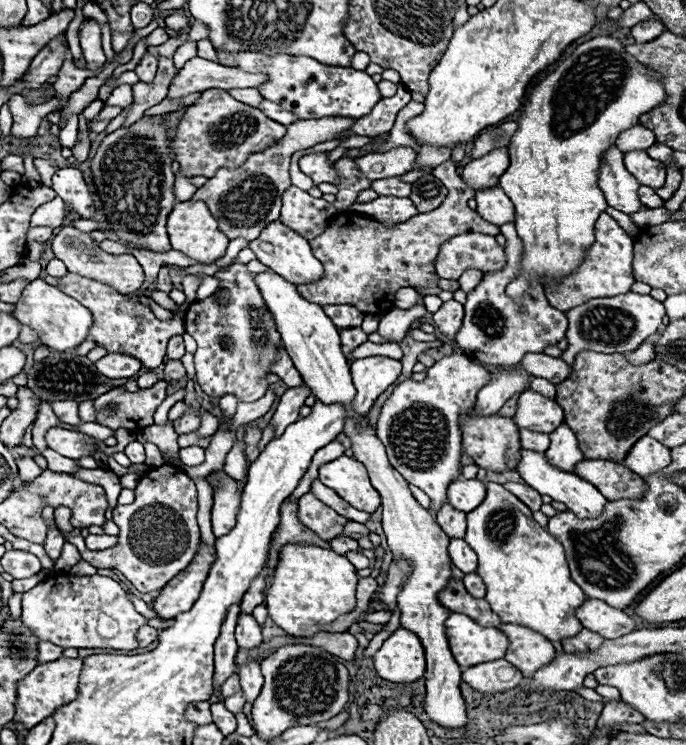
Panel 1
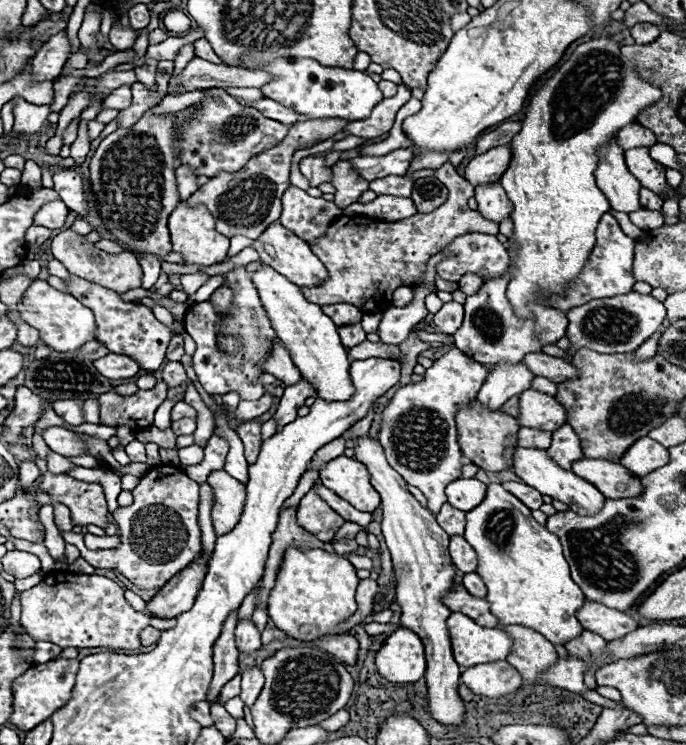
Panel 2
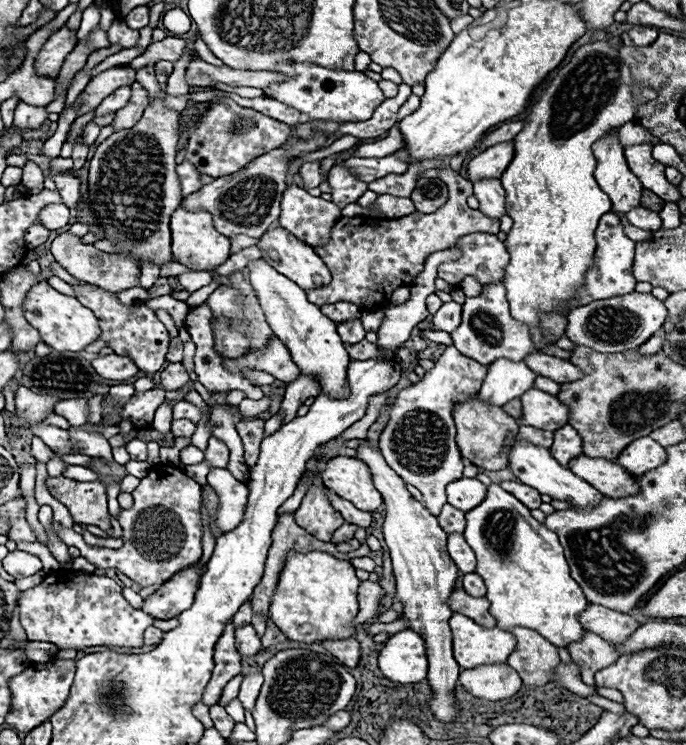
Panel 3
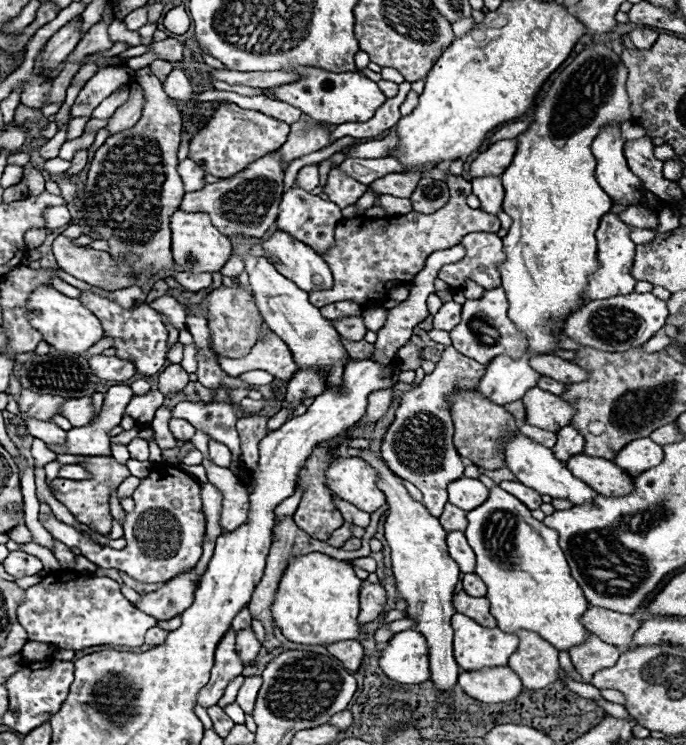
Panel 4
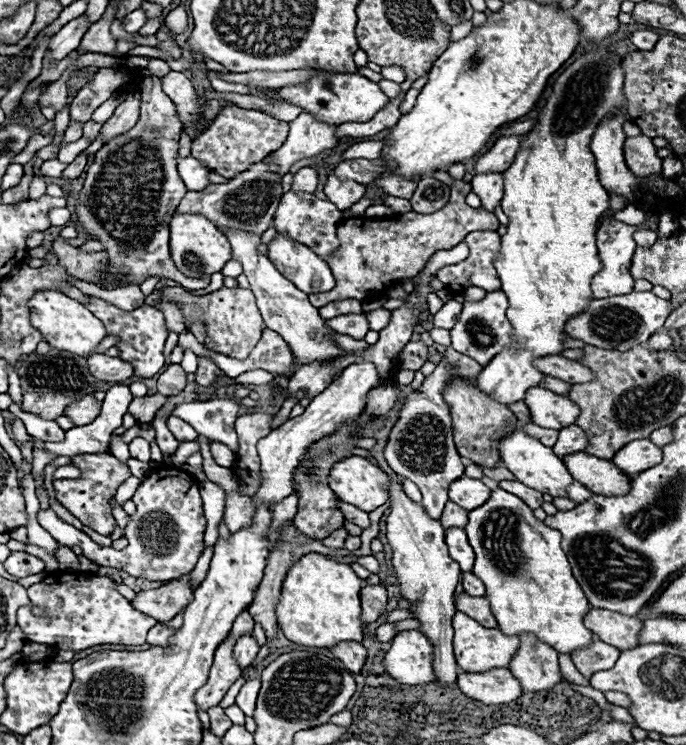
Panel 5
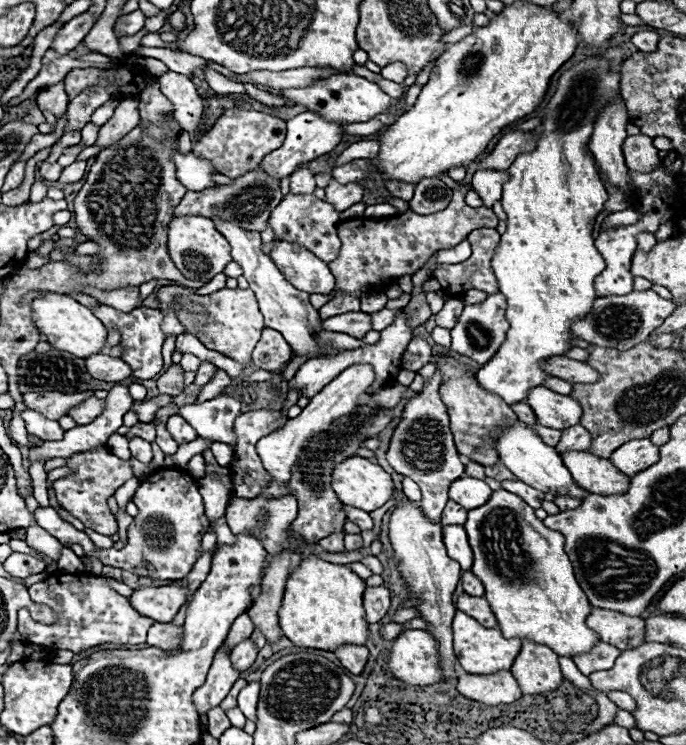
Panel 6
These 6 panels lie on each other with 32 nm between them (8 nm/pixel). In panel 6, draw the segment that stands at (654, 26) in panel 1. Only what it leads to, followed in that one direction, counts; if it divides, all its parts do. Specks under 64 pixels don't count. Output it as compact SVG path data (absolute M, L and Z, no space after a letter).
M636 32L630 42L640 50L640 52L654 52L656 44L658 44L658 34L656 32Z

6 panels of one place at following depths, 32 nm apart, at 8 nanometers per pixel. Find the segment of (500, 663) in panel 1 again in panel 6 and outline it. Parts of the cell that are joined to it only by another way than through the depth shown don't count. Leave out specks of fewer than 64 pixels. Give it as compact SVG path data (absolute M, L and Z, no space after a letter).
M498 670L492 674L466 674L462 672L456 680L456 688L486 706L510 704L522 696L516 678L508 670Z

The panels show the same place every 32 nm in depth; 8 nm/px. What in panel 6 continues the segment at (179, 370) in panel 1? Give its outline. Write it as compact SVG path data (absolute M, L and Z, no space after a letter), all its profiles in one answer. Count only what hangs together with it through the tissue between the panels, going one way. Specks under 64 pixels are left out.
M172 364L160 378L158 378L158 390L160 394L178 396L184 390L184 370L178 364Z

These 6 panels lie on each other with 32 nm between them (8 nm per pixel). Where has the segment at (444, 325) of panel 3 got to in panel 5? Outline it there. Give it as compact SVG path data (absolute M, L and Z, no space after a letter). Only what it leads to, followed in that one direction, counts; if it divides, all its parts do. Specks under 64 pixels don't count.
M456 300L446 302L438 314L434 314L434 328L444 328L444 330L452 330L454 324L458 322L458 316L462 312L462 304Z

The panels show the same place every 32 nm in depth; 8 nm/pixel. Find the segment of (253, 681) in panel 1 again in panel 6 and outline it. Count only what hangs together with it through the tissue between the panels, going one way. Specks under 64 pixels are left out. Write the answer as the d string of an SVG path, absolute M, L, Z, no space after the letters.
M248 682L238 694L238 708L244 712L246 718L256 720L256 702L258 702L260 682Z

